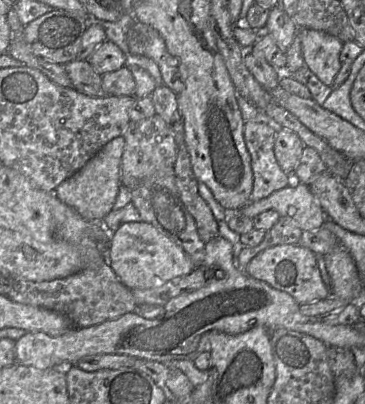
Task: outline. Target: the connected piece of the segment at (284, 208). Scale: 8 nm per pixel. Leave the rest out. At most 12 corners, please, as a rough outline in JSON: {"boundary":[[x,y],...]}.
{"boundary":[[305,183],[290,184],[249,202],[253,219],[269,209],[303,231],[328,219]]}

